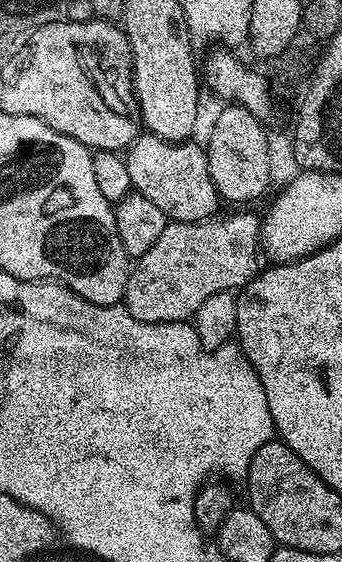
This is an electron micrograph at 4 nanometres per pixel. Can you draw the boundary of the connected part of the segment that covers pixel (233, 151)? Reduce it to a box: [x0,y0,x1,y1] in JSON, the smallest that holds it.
[205,104,271,203]

